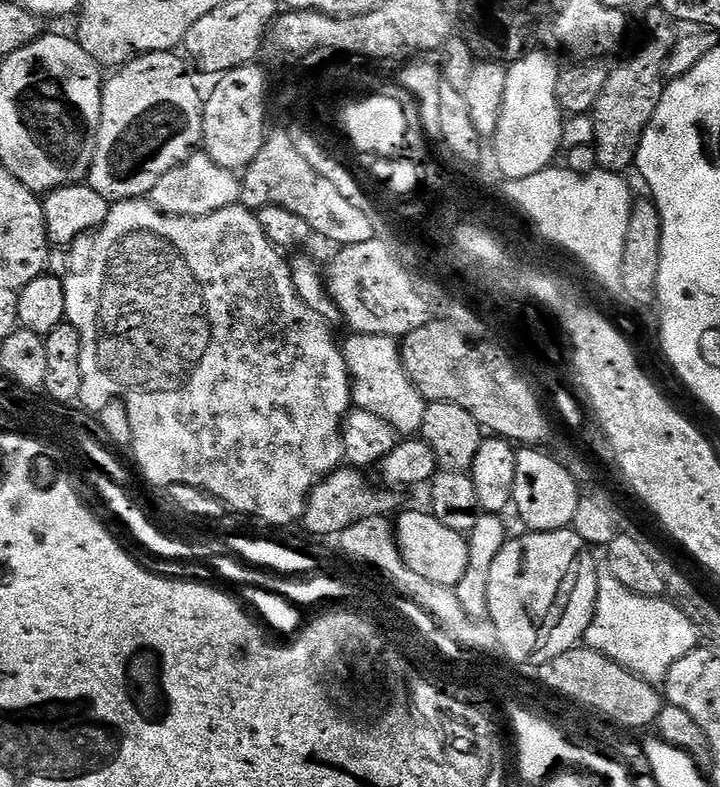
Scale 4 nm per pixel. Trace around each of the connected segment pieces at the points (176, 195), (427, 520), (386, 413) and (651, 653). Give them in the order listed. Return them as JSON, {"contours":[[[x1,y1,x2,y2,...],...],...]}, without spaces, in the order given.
{"contours":[[[197,151,185,164,179,164,170,174,158,178,158,186,150,194,150,202,168,216,205,216,240,203,242,180,235,172,218,166,207,152]],[[431,511,404,512,394,520,395,542,400,549,404,564,426,582,436,583,443,588,455,588,466,574,468,558,468,540,465,533,450,530,442,526]],[[353,333,349,337,346,342,343,341,342,351,348,370,353,407,380,418,390,425,397,435,417,435,428,402,404,372,397,339,364,333]],[[604,570,596,578,596,609,583,643,642,677,647,684,660,686,670,666,696,649,698,630,671,600,634,594,634,590,622,586,618,578]]]}

